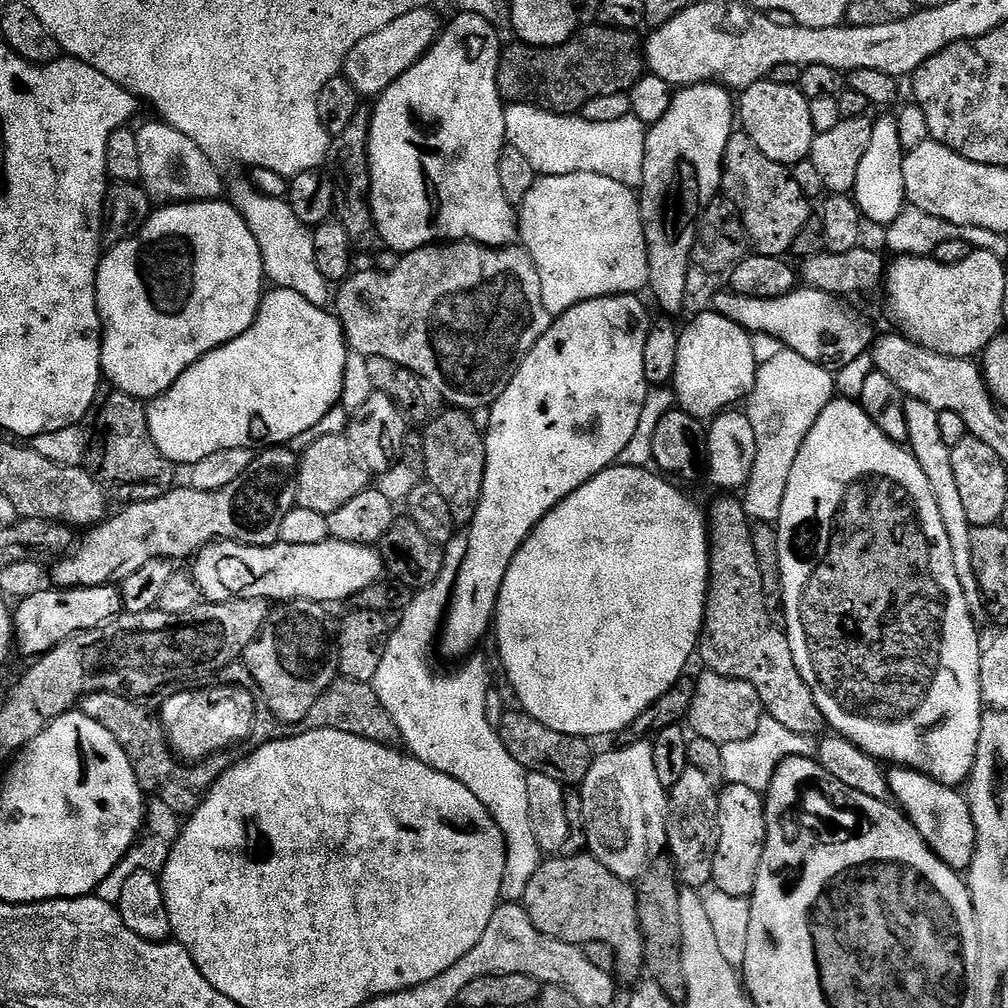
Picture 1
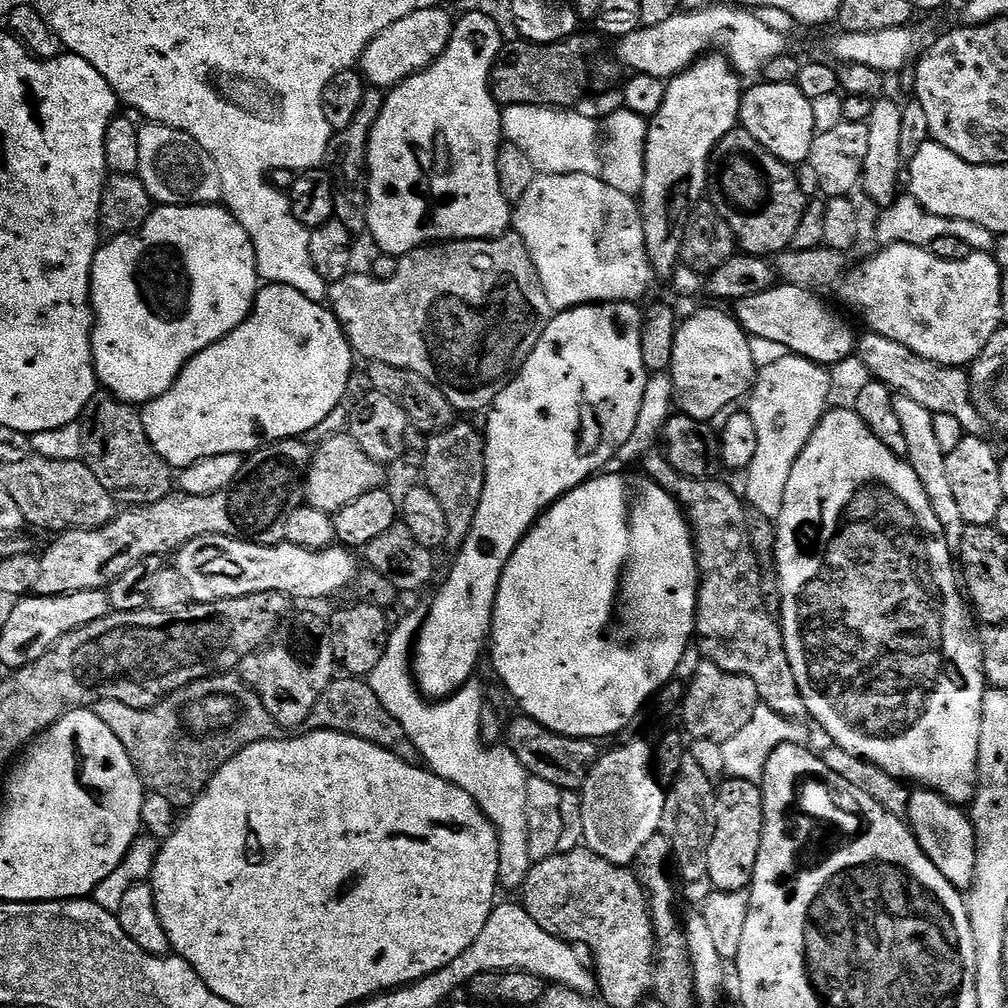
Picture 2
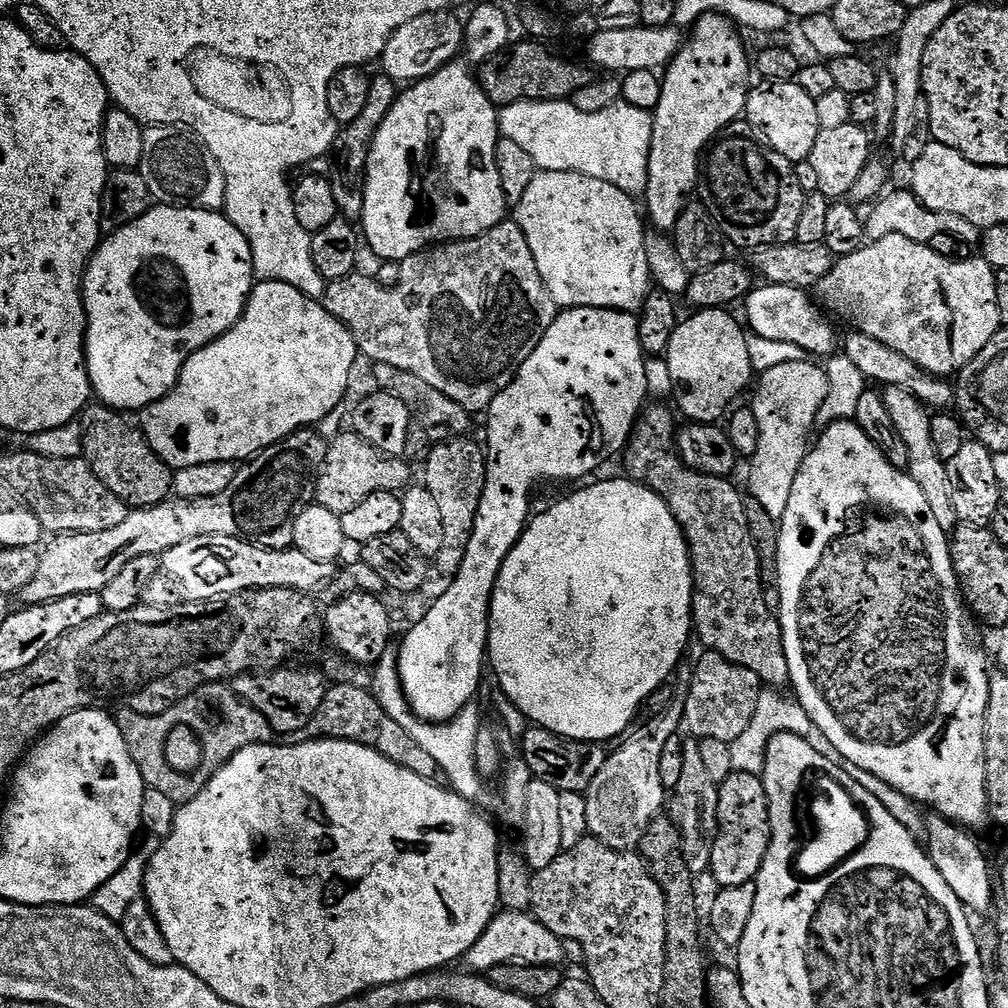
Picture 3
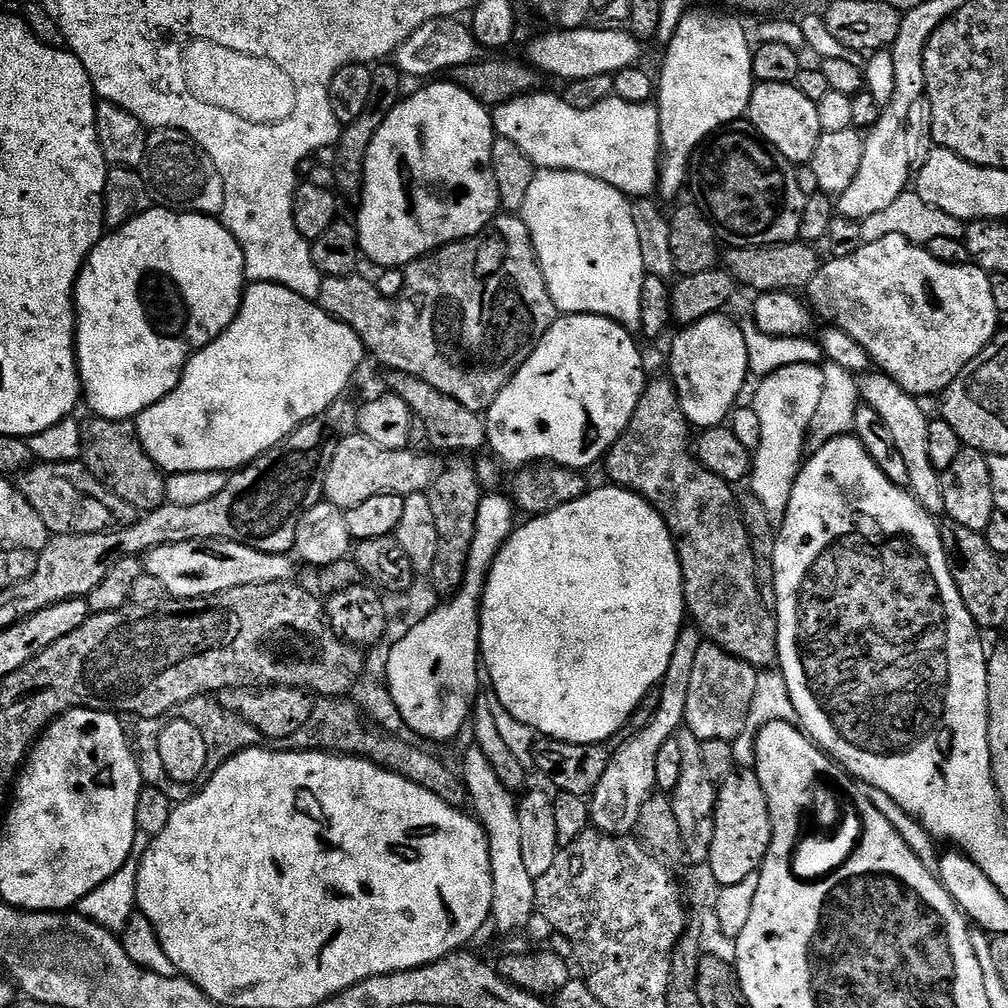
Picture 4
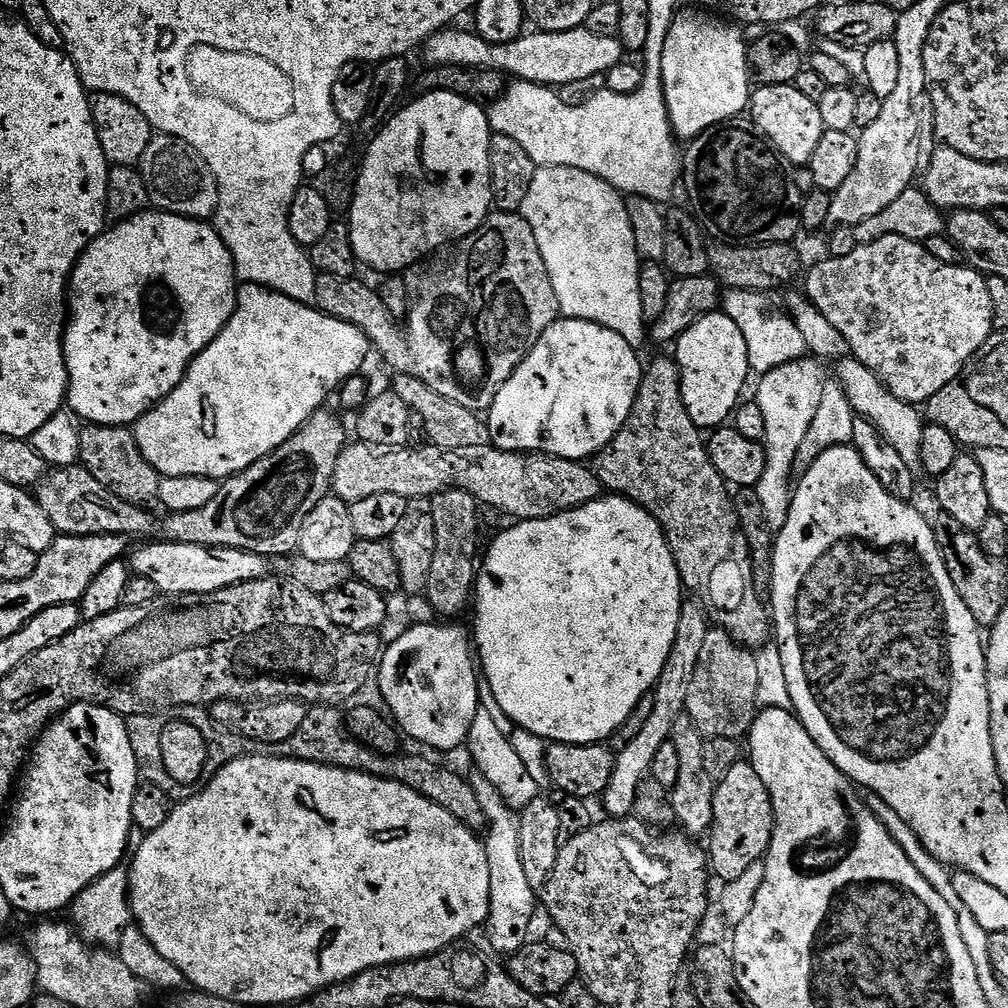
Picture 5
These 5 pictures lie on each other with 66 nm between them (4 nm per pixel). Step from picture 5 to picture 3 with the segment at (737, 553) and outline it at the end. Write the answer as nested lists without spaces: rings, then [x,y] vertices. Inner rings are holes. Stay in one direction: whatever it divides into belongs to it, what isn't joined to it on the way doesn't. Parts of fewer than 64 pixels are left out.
[[[656,404],[641,411],[628,446],[622,453],[627,479],[644,484],[670,510],[684,532],[684,541],[688,544],[688,556],[692,560],[692,626],[695,639],[704,643],[703,647],[710,652],[722,654],[730,662],[758,674],[761,685],[772,690],[784,690],[790,684],[790,666],[784,653],[784,637],[780,634],[779,619],[768,609],[764,601],[764,583],[760,581],[760,559],[758,550],[752,545],[750,530],[746,522],[744,509],[745,497],[728,478],[703,476],[700,472],[690,470],[680,461],[674,450],[678,431],[677,417],[671,407],[663,408]]]

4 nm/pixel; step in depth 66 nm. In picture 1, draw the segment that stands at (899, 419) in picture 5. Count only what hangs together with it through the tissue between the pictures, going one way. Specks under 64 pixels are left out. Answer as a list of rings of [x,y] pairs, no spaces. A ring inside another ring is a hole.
[[[908,398],[905,399],[904,405],[908,427],[907,447],[918,462],[918,466],[922,466],[922,474],[926,474],[926,482],[930,482],[930,490],[934,490],[934,502],[938,502],[938,514],[942,514],[942,526],[946,526],[950,563],[956,571],[956,583],[964,592],[967,611],[973,614],[979,613],[978,610],[981,611],[982,608],[982,597],[970,558],[970,534],[973,527],[966,518],[966,509],[962,506],[958,481],[954,479],[952,449],[942,439],[941,427],[938,426],[939,412],[921,400]]]

